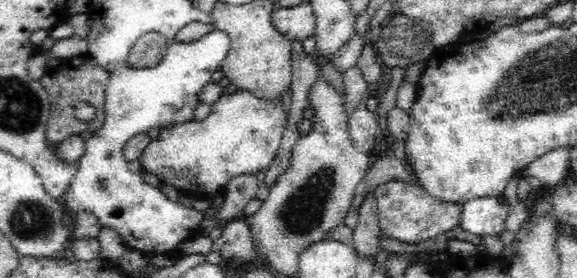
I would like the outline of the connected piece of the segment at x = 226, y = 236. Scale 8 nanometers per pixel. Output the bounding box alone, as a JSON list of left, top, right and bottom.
[212,218,258,262]

